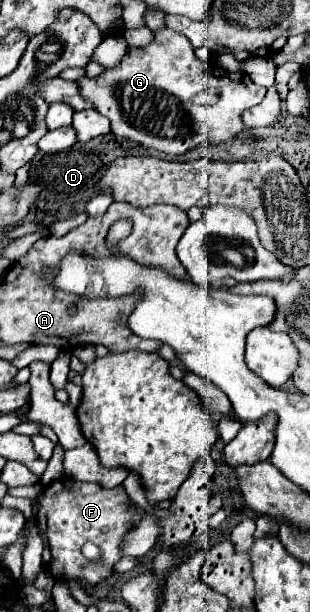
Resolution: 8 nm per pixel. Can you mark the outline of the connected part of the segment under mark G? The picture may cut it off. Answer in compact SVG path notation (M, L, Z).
M162 27L154 31L154 41L150 45L128 47L126 55L114 69L104 69L94 79L84 75L76 83L82 97L88 99L98 113L110 119L114 135L170 155L182 155L204 141L232 141L246 129L240 113L258 105L266 95L266 89L256 85L248 75L220 69L218 103L206 107L190 103L190 97L210 87L210 81L212 71L208 69L208 63L196 59L190 41L184 35Z

